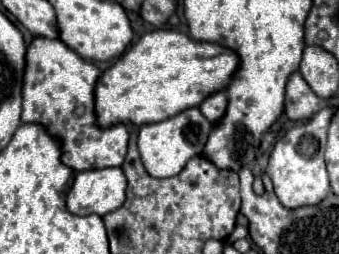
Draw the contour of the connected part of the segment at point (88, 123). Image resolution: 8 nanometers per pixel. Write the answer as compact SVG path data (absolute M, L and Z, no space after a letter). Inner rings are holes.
M36 37L26 53L26 75L22 87L22 121L24 123L42 123L54 137L62 143L62 161L76 169L106 169L120 167L128 149L128 129L118 123L112 127L100 127L96 123L94 111L94 87L102 71L82 59L76 51L66 47L62 41ZM76 105L86 105L82 117L74 117Z

